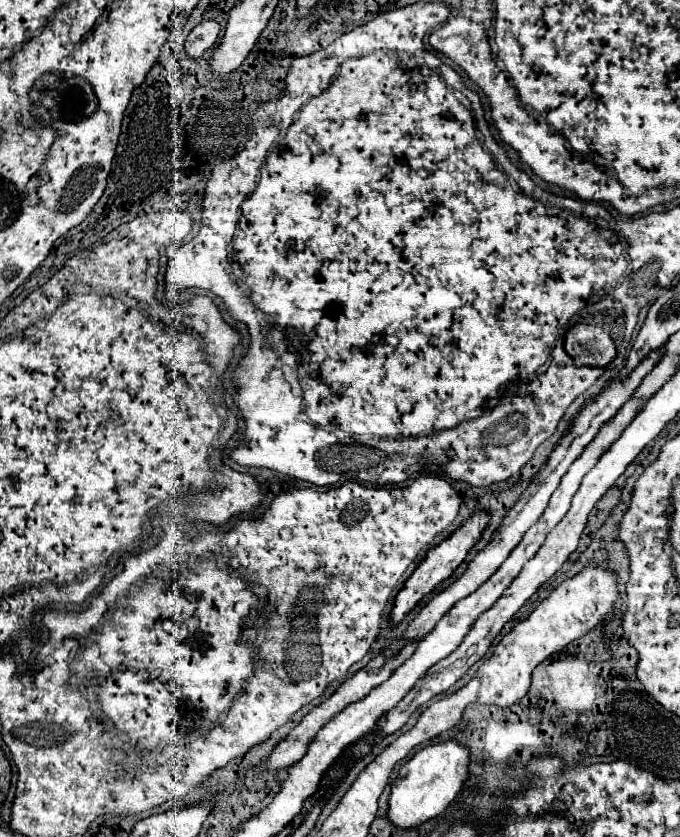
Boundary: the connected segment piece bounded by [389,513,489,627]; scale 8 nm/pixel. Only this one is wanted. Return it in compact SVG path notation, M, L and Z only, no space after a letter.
M475 513L469 521L463 523L461 529L457 529L449 539L445 539L445 541L439 543L439 545L435 545L435 547L427 553L425 561L413 571L413 575L407 579L405 587L397 593L395 607L393 607L391 617L389 617L389 627L397 627L397 625L399 625L399 623L401 623L401 621L403 621L403 619L417 607L417 603L419 603L423 597L427 597L439 583L443 583L445 579L451 577L451 573L463 563L467 551L473 547L473 543L479 539L481 531L485 529L485 519L487 519L487 517L489 517L487 513Z

